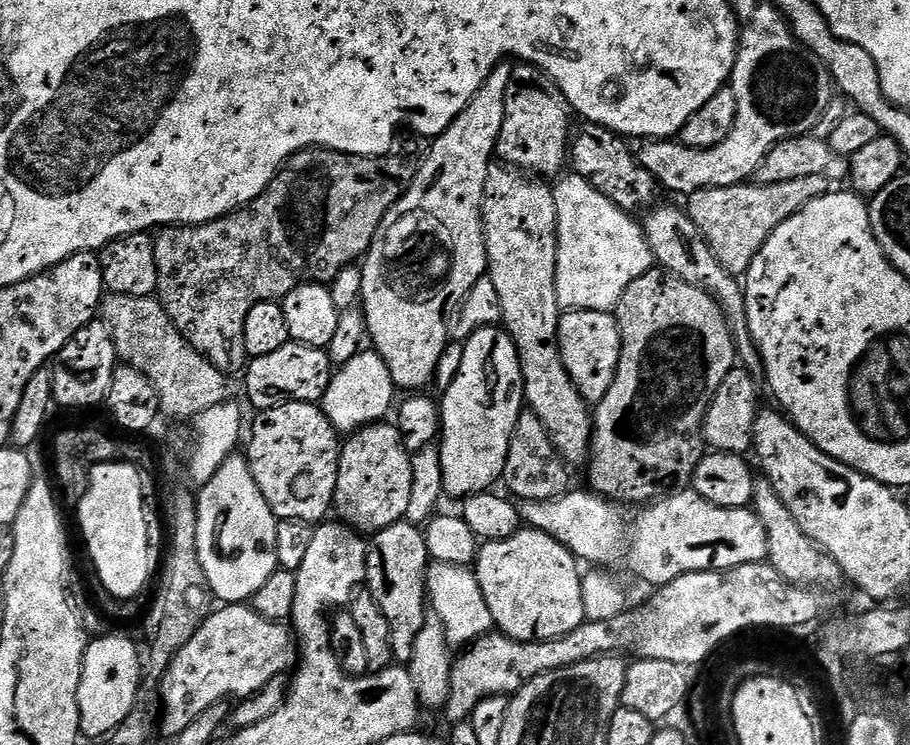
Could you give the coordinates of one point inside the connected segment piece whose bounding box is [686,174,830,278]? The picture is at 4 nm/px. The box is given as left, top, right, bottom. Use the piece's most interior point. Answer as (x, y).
(736, 221)

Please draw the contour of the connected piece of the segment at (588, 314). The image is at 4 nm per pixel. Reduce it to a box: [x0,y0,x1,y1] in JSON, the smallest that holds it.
[558,310,622,405]

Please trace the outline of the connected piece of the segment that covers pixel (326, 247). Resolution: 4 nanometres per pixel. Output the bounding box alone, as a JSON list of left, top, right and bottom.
[154,148,417,374]

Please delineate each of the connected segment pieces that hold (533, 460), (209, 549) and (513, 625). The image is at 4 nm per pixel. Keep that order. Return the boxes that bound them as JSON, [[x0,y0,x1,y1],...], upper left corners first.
[[502,410,570,502],[196,454,280,602],[474,527,585,640]]

